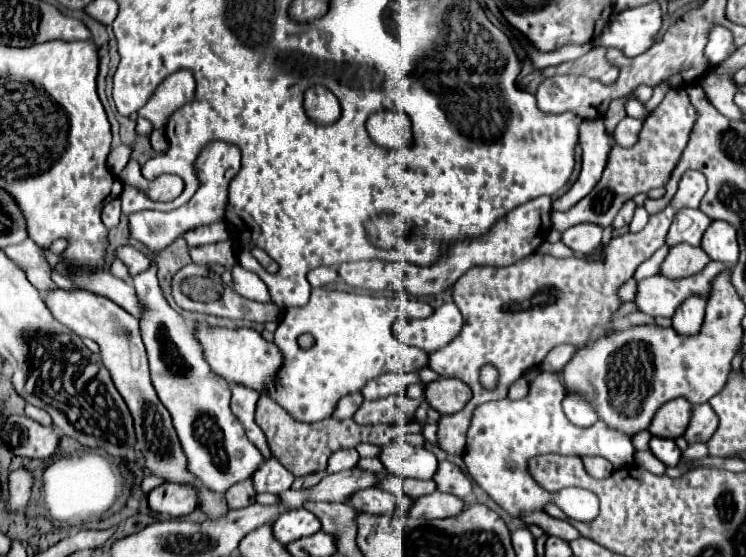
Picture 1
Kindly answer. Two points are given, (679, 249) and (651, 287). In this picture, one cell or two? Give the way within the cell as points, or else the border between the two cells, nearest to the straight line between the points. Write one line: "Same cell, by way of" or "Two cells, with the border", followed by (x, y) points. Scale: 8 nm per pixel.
Two cells, with the border (660, 273), (664, 276), (673, 279), (687, 278), (688, 276), (693, 276), (694, 274), (701, 272), (711, 261)

